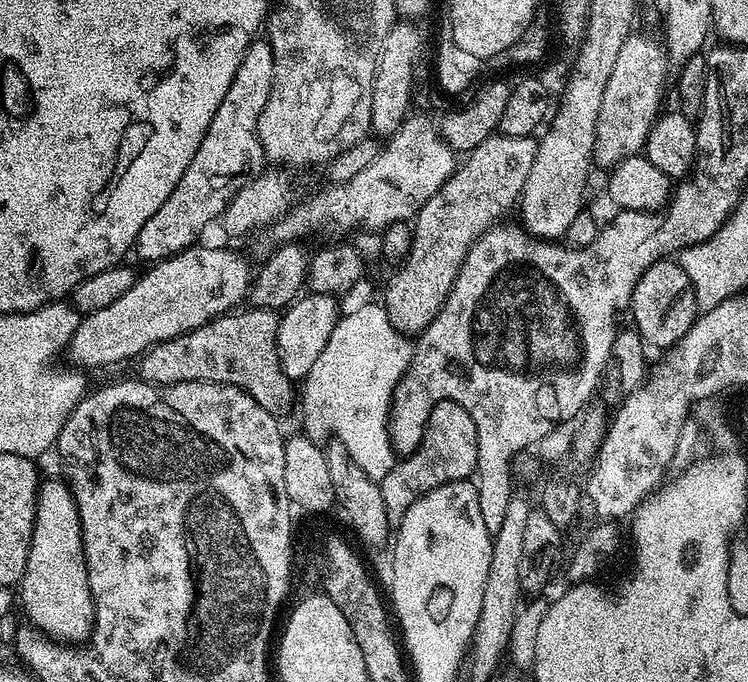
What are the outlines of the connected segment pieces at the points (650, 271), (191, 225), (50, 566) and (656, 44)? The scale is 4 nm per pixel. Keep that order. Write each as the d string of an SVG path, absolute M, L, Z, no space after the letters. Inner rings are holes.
M665 258L654 262L645 270L642 278L638 278L632 291L631 316L641 340L653 340L654 343L666 344L665 346L676 344L684 335L685 329L691 327L698 316L696 294L689 285L687 274L680 269L675 259Z
M264 38L253 39L242 58L242 66L238 66L238 74L234 74L234 82L230 82L230 90L226 90L226 98L222 98L222 104L218 106L218 114L214 114L202 138L202 146L198 146L194 158L190 158L190 166L186 166L186 174L178 178L178 186L174 186L170 198L166 198L166 202L162 202L162 206L154 210L151 218L146 218L146 226L142 226L134 245L135 255L153 256L151 259L159 262L179 254L183 248L193 247L199 241L196 239L199 238L200 231L215 216L217 219L223 213L236 192L242 190L242 186L246 186L253 176L265 171L266 157L256 127L270 98L275 69L271 44Z
M63 479L41 483L34 501L32 534L28 542L28 557L24 574L18 581L18 600L24 603L24 612L43 635L56 642L84 642L91 637L94 623L92 591L88 585L88 566L84 562L84 539L80 533L80 515L72 489Z
M629 35L614 63L596 126L593 163L598 167L613 169L628 156L639 156L644 150L644 140L658 119L660 87L664 84L664 72L669 71L668 58L661 41L652 36ZM620 136L628 144L620 145ZM636 136L640 136L636 140ZM633 143L633 144L632 144Z

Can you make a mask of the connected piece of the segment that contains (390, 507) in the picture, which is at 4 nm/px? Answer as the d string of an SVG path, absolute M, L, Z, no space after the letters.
M456 401L438 402L429 414L424 436L416 452L397 459L390 474L386 474L386 478L379 481L390 524L399 525L403 521L406 510L410 510L417 498L424 496L431 488L437 488L455 480L469 479L477 471L477 442L475 418Z

